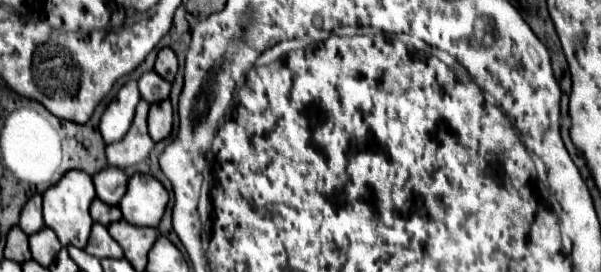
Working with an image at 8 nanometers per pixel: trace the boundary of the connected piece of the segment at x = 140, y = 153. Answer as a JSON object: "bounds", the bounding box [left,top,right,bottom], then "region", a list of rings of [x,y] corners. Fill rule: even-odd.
{"bounds":[106,100,154,168],"region":[[[140,100],[136,106],[134,122],[132,122],[130,130],[126,132],[126,136],[120,142],[106,146],[106,158],[108,158],[110,166],[128,168],[128,166],[134,166],[148,158],[150,150],[154,148],[154,142],[148,136],[148,128],[146,128],[148,106],[150,104],[146,104],[146,100]]]}

